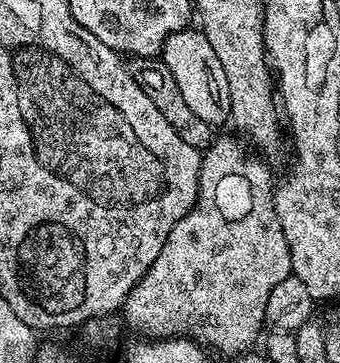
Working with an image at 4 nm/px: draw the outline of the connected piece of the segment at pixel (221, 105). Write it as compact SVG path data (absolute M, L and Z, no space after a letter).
M188 27L174 33L163 45L161 60L173 75L177 91L185 98L185 103L193 110L193 115L205 119L213 127L231 121L231 100L229 99L229 79L225 79L225 67L217 59L217 51L205 34L195 27Z

